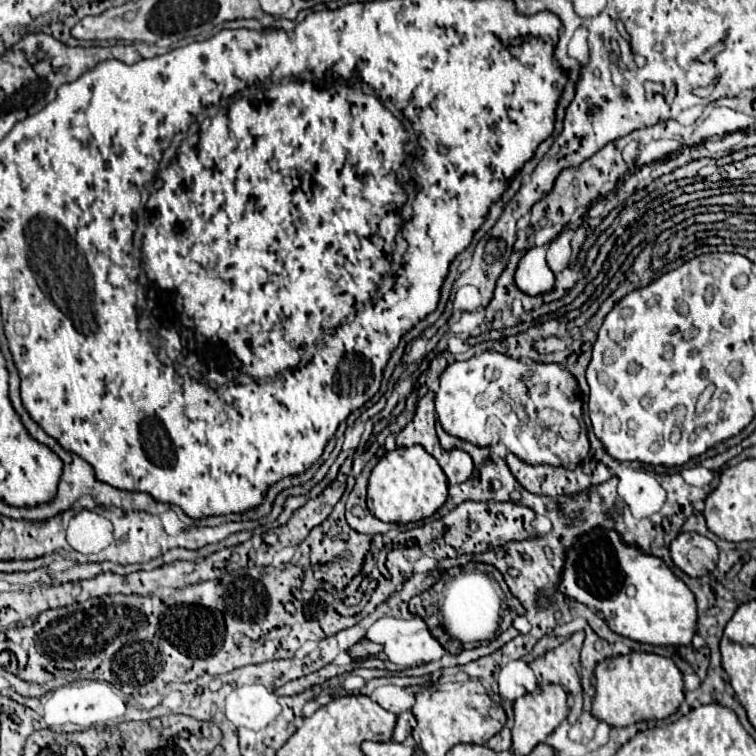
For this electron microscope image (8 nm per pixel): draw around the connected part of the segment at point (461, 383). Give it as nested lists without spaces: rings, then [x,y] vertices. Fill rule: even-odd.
[[[482,351],[444,369],[434,403],[448,435],[480,447],[500,443],[530,465],[548,463],[574,469],[590,449],[578,383],[554,363],[530,363],[528,367],[504,353]]]

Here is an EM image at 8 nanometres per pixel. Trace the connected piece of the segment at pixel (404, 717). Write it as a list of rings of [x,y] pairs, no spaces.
[[[404,711],[404,713],[400,713],[398,715],[398,721],[396,721],[396,729],[394,729],[394,741],[398,741],[398,743],[402,743],[410,733],[412,733],[412,729],[416,727],[416,719],[414,719],[414,715],[412,715],[412,711]]]

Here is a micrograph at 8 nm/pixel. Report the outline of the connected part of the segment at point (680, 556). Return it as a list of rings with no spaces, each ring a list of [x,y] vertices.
[[[680,533],[670,545],[672,561],[690,577],[704,577],[716,569],[718,547],[700,533]]]

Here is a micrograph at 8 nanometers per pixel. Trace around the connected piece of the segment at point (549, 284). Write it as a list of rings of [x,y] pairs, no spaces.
[[[546,245],[524,253],[516,269],[516,285],[528,295],[540,295],[554,287],[554,273],[546,265]]]

